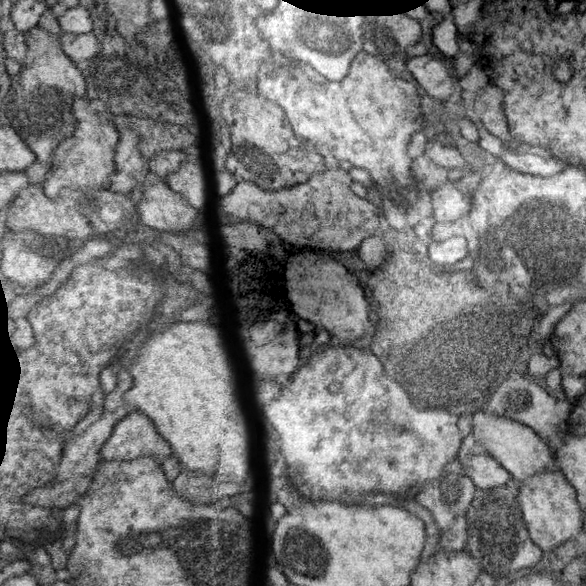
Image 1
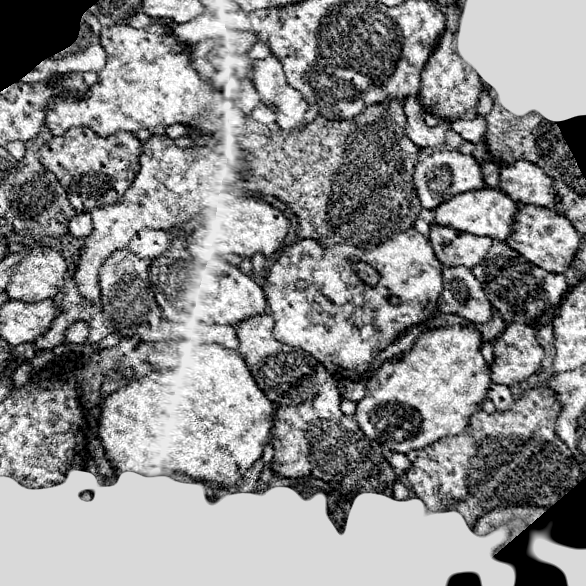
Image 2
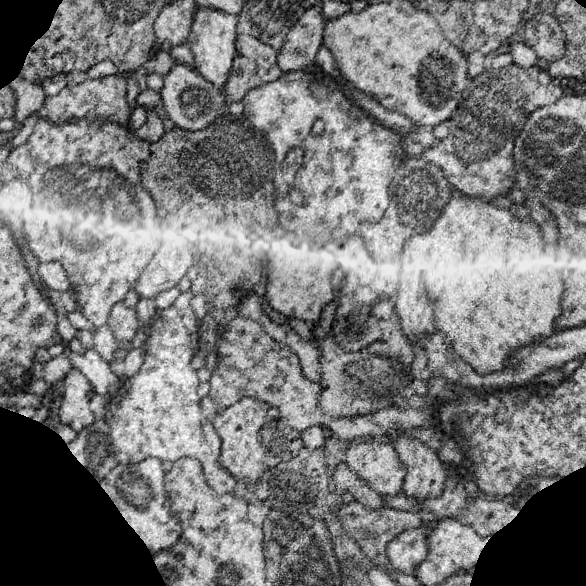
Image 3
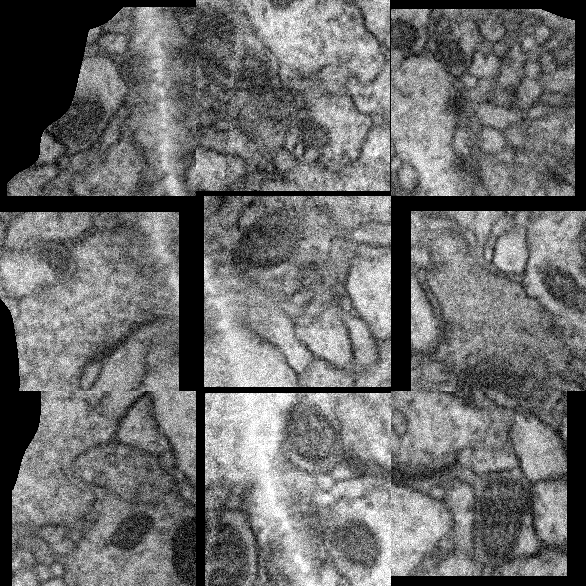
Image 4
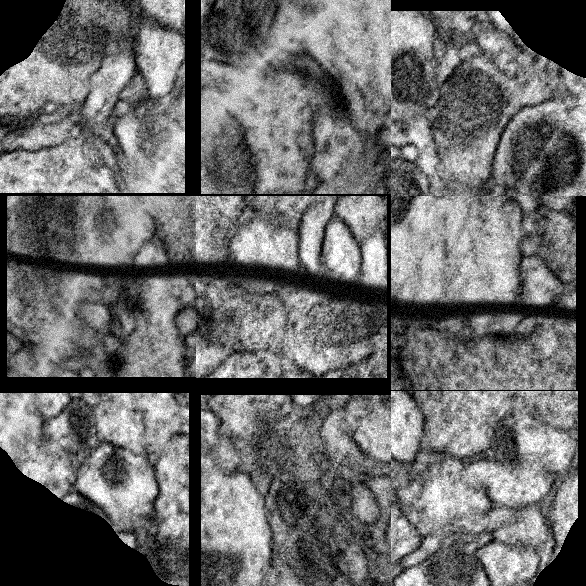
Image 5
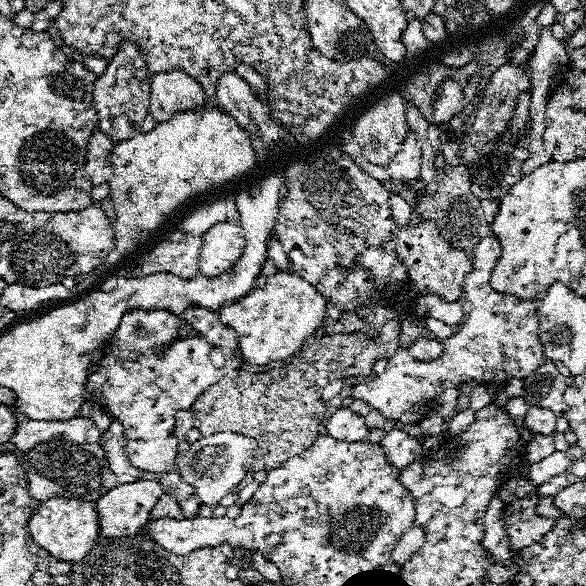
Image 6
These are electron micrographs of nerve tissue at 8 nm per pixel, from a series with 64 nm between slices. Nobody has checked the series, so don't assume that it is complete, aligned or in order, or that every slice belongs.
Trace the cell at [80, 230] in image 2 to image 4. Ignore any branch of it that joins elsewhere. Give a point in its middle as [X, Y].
[285, 163]

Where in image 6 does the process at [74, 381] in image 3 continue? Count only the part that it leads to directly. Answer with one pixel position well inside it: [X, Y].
[542, 421]

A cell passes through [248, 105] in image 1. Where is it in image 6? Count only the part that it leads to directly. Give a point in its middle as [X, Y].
[431, 267]

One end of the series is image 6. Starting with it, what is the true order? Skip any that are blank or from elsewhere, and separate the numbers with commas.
6, 5, 4, 3, 2, 1

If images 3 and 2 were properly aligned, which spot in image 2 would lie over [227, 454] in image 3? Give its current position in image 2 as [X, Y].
[88, 137]

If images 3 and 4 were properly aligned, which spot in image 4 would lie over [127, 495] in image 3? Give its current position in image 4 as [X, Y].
[399, 25]

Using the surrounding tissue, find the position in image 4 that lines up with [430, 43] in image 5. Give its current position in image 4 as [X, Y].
[355, 585]

